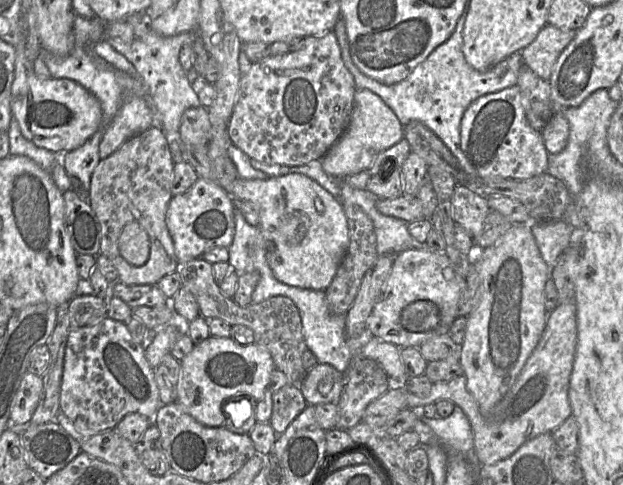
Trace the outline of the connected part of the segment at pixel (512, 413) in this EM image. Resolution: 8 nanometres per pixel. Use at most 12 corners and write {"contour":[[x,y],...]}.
{"contour":[[574,301],[547,314],[515,382],[481,414],[466,377],[407,407],[448,399],[471,425],[481,465],[569,416]]}

